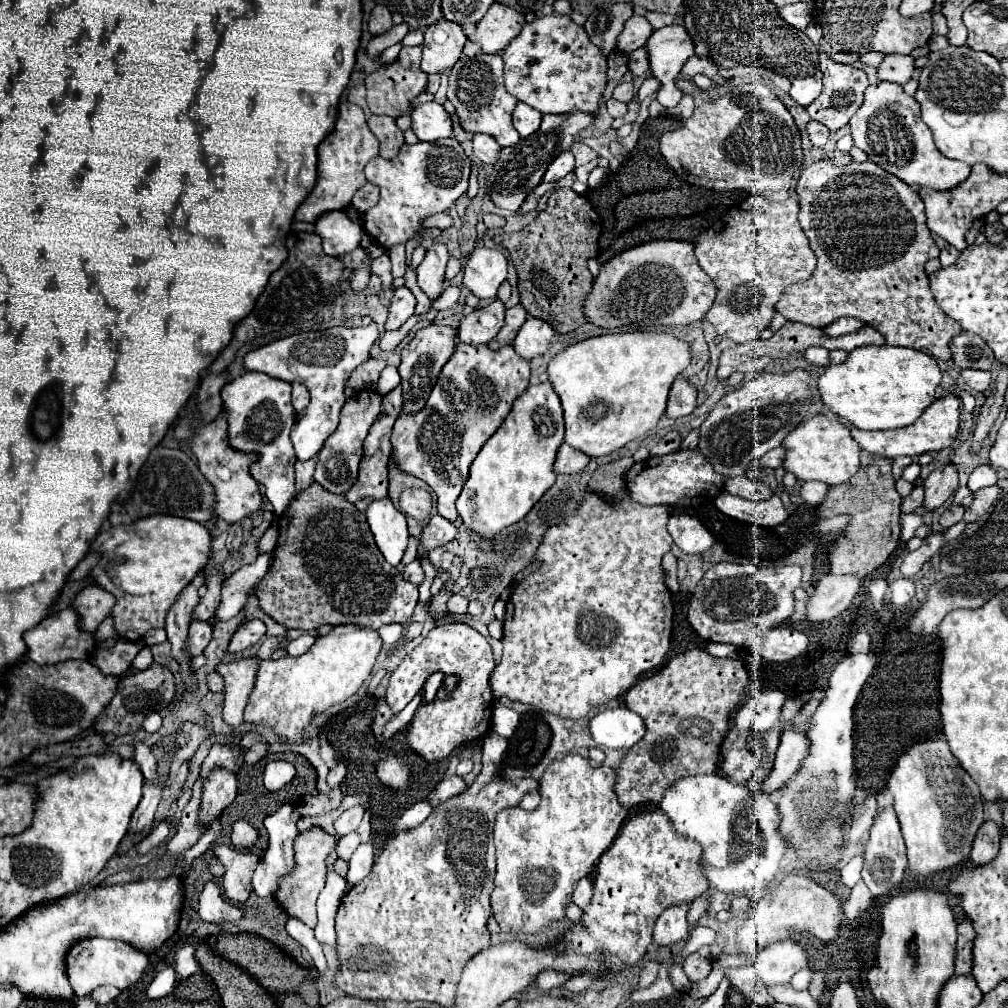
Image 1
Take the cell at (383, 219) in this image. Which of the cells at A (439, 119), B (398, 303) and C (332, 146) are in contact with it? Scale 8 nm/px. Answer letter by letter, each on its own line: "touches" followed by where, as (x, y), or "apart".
A: touches (435, 140)
B: apart
C: touches (366, 164)

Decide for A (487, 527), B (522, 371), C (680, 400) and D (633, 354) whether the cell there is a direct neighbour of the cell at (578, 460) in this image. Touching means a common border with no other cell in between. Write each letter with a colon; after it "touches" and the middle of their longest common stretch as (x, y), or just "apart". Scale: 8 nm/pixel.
A: touches (554, 458)
B: apart
C: apart
D: touches (577, 449)

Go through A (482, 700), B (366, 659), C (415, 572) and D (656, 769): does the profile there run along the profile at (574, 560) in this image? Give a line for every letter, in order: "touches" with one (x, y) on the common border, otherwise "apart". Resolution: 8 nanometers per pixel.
A: touches (490, 685)
B: apart
C: apart
D: touches (632, 686)

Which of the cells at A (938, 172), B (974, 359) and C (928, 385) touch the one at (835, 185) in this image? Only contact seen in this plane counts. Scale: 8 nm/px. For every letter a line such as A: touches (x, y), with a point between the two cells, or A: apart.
A: touches (892, 174)
B: touches (949, 342)
C: touches (913, 348)

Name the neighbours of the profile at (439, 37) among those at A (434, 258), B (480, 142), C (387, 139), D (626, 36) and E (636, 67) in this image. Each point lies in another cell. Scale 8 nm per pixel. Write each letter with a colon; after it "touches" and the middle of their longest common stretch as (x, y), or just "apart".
A: apart
B: apart
C: apart
D: apart
E: apart

